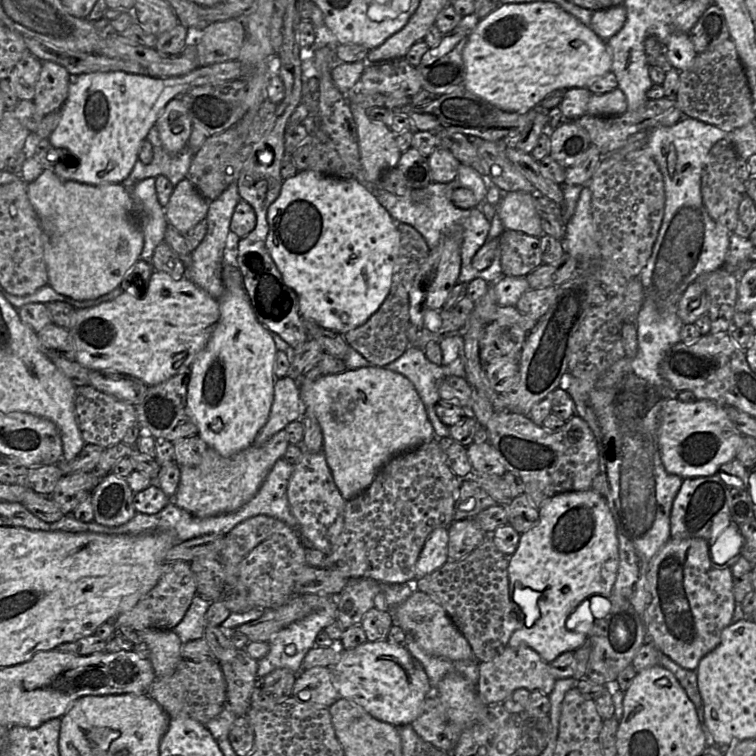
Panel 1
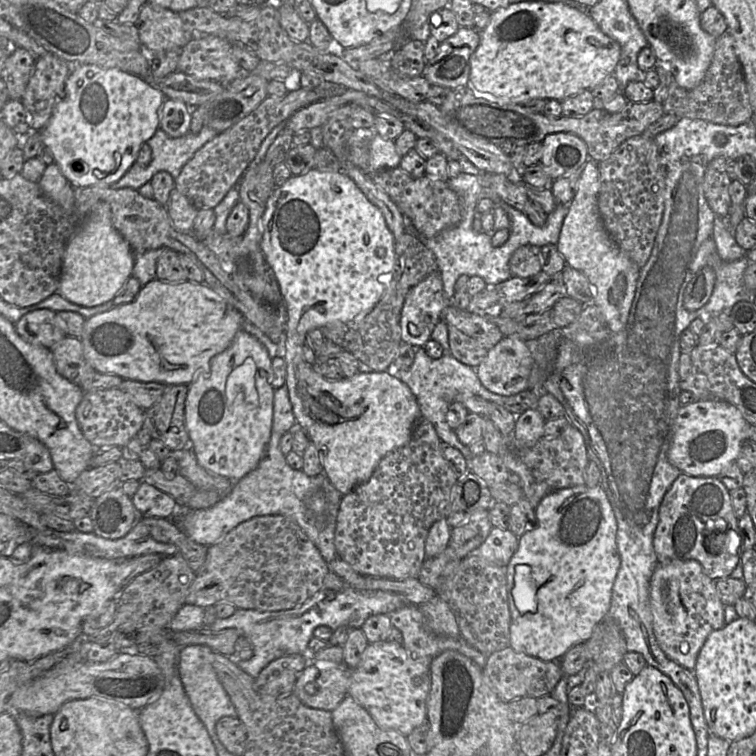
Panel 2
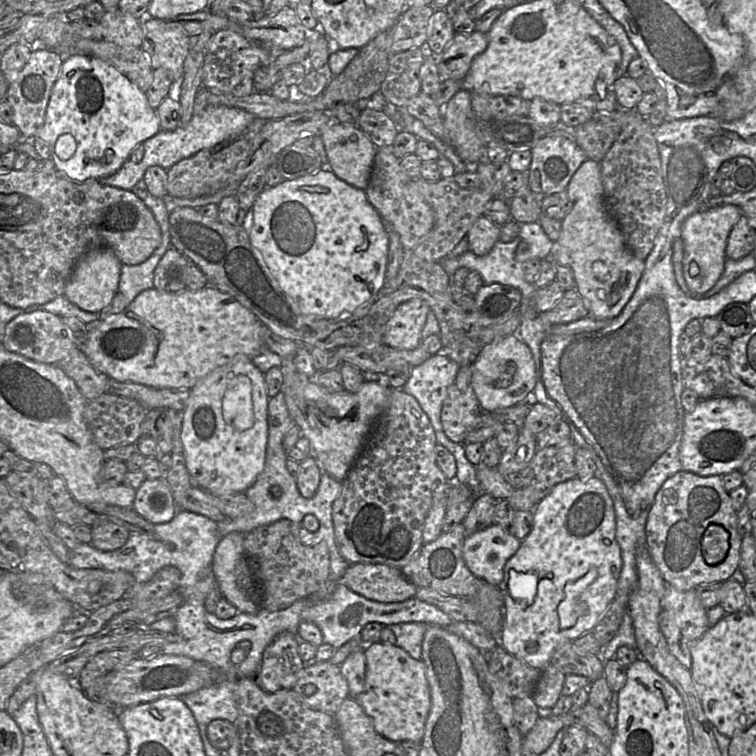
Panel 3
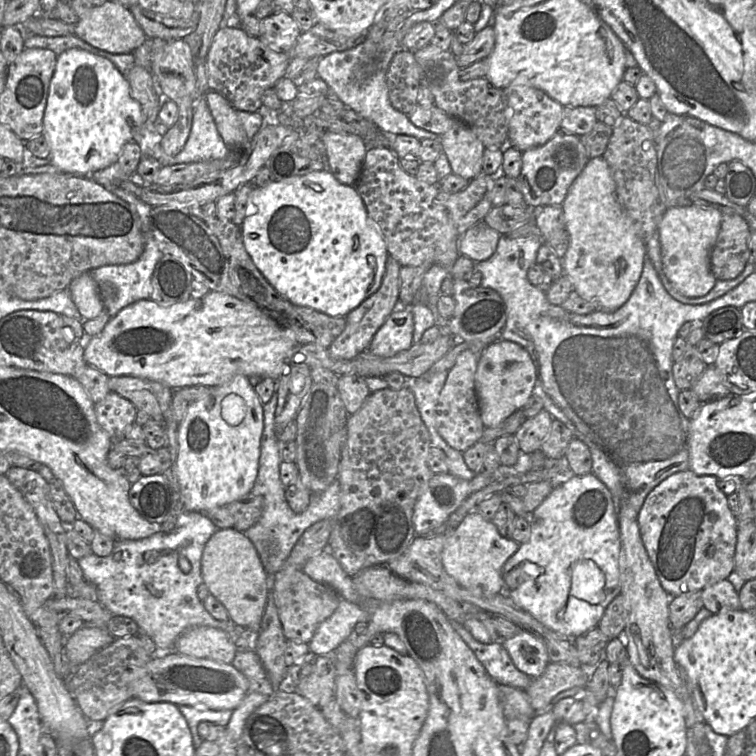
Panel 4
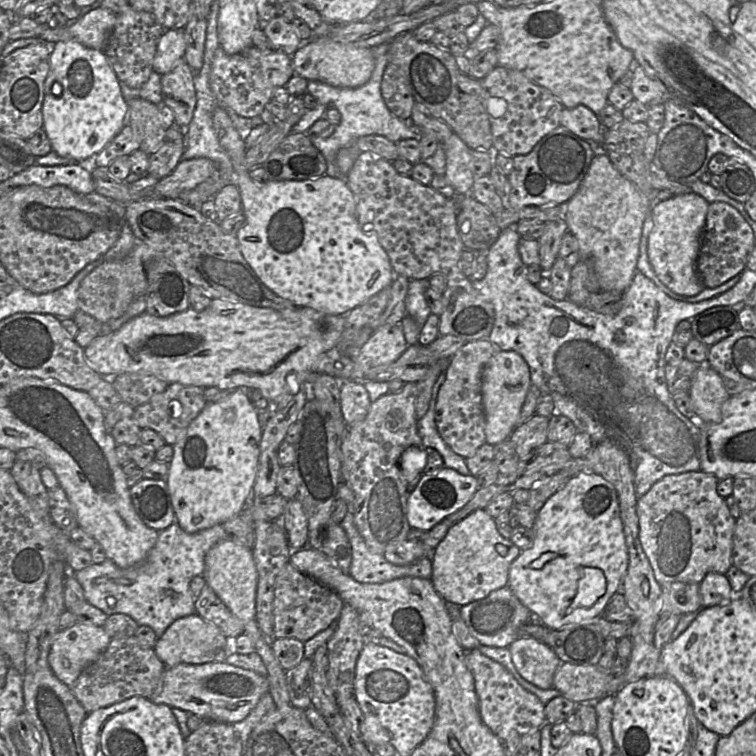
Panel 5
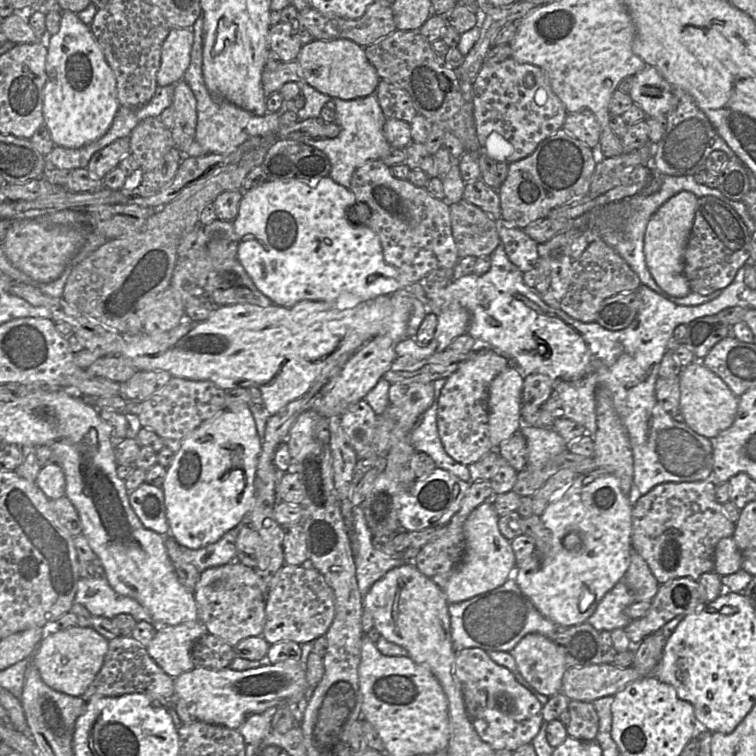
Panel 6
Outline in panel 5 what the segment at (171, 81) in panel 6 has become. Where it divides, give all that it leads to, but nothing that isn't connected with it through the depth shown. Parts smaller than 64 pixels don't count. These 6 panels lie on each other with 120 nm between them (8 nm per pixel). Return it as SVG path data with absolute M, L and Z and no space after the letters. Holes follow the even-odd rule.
M168 29L160 37L155 57L153 71L160 75L171 72L184 59L186 38L183 29Z

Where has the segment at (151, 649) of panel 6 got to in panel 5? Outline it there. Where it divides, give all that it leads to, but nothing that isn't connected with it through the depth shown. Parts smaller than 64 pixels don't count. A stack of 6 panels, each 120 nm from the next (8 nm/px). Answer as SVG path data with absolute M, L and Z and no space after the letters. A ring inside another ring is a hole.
M193 614L176 619L157 639L153 649L166 667L173 667L180 663L224 662L230 652L230 640L214 623Z

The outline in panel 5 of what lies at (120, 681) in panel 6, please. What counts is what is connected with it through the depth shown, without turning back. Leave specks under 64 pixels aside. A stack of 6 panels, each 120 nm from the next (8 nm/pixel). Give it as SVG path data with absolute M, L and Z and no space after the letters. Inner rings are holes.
M134 636L112 638L100 656L82 671L72 691L88 713L133 696L151 700L160 685L165 668L154 649L142 647Z

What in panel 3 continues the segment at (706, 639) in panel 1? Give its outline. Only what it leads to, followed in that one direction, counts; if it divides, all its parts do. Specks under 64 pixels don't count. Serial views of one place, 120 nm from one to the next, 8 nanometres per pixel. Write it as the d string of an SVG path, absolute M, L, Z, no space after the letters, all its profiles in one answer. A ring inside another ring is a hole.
M665 585L665 593L661 601L659 626L666 640L670 652L687 669L691 668L691 643L699 639L710 627L707 609L700 603L695 589L678 591L674 587Z

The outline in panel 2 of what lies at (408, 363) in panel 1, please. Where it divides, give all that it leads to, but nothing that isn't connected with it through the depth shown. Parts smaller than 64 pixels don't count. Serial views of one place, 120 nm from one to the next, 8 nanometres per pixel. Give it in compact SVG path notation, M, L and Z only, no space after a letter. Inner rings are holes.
M424 347L416 349L414 361L408 369L395 370L389 367L386 371L400 379L410 388L420 407L421 417L432 423L441 441L457 448L462 453L469 470L473 456L468 447L459 441L455 431L449 427L446 421L448 407L454 402L457 394L462 391L470 391L484 400L500 405L516 416L521 415L528 409L535 408L540 396L540 394L528 389L512 396L494 394L481 384L473 367L461 363L452 355L443 354L442 357L433 359L426 353Z

